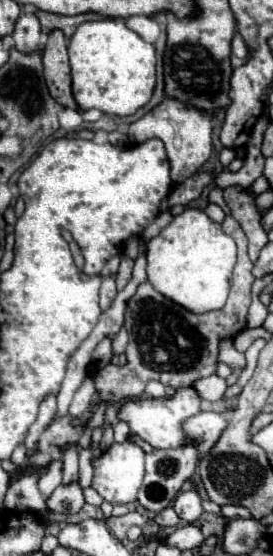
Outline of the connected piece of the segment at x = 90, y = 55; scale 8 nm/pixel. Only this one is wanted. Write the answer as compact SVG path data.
M119 19L87 21L69 39L69 65L73 77L73 97L81 111L99 109L107 115L133 115L153 95L155 49Z

